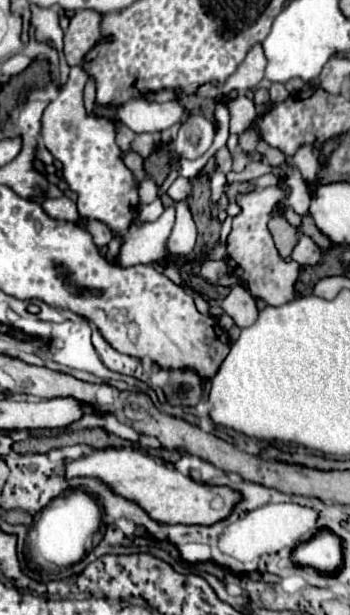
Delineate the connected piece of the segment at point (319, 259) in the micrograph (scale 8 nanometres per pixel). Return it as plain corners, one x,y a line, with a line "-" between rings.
301,237
291,253
291,259
295,259
299,265
319,265
323,263
323,255
325,251
313,239

